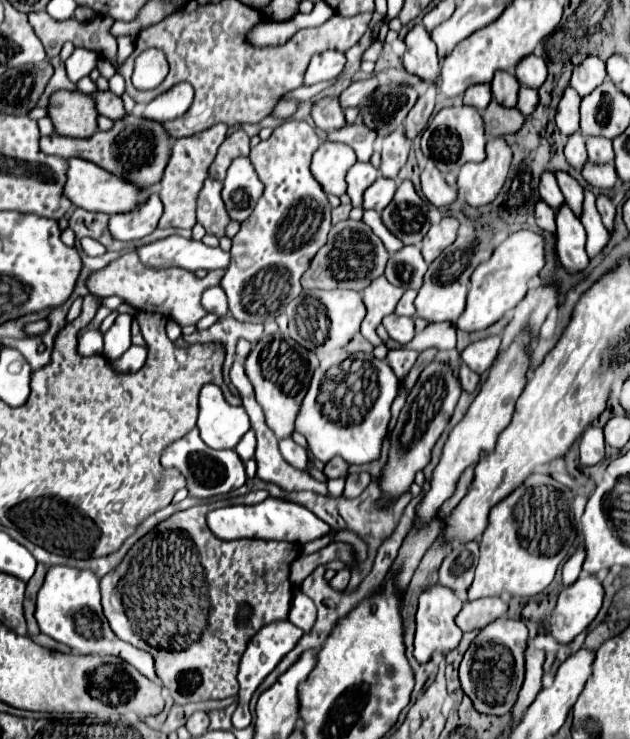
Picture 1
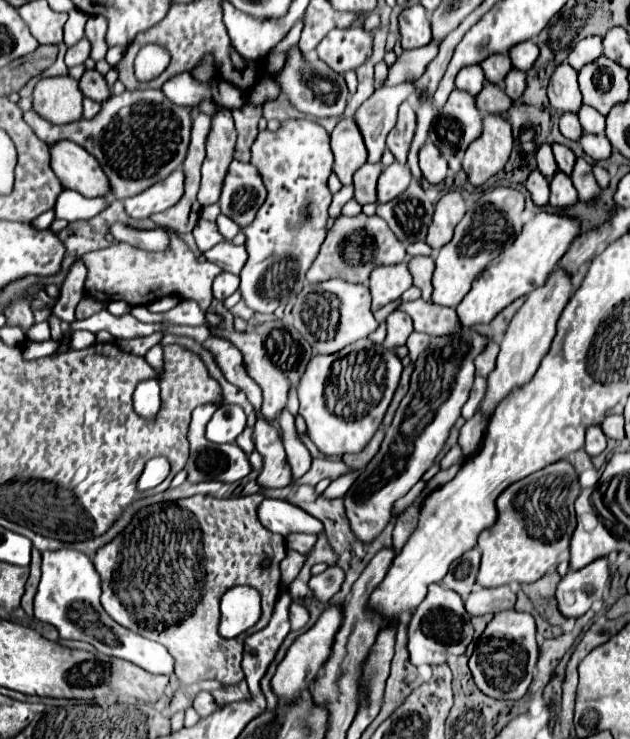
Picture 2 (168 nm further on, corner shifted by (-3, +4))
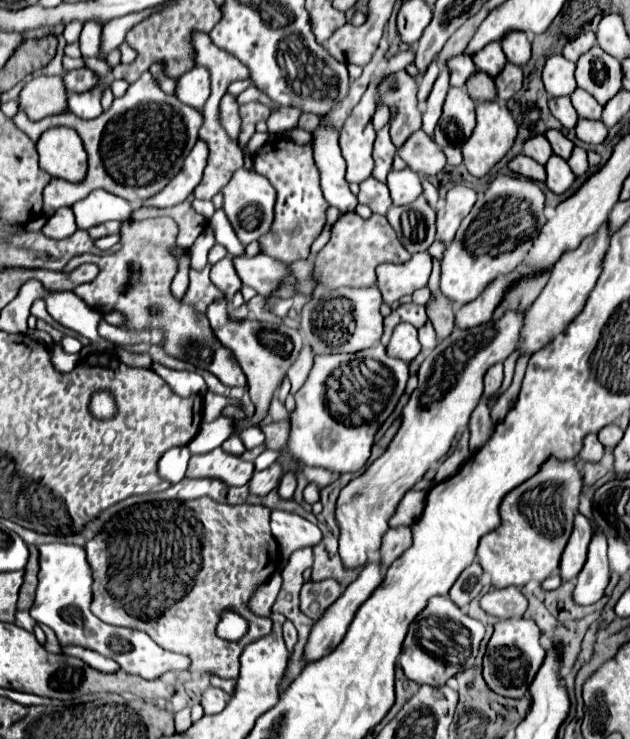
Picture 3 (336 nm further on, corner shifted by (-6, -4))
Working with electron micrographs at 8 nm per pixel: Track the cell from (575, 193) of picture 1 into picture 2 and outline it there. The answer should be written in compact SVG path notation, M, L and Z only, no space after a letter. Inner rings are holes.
M553 145L553 155L555 155L555 161L557 161L561 173L565 173L565 175L571 177L573 165L577 161L577 157L573 155L573 151L567 149L567 147L563 147L563 145Z

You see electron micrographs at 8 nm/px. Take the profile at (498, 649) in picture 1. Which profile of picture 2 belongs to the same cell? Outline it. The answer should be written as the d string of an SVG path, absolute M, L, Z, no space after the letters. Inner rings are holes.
M509 609L497 613L489 621L469 659L469 669L473 673L475 683L487 697L521 699L531 685L537 653L539 651L535 641L535 619L529 613Z

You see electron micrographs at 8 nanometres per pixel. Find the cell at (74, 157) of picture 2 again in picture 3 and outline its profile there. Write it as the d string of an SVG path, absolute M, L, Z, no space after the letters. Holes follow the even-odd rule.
M54 127L40 135L36 143L38 165L52 177L82 181L86 173L86 151L80 135L70 127Z

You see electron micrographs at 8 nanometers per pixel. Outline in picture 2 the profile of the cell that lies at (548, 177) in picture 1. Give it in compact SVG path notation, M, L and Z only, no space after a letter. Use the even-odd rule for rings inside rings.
M543 145L539 151L537 151L537 165L539 165L539 171L545 173L545 177L551 181L553 175L557 173L557 163L553 159L553 153L551 153L551 145Z

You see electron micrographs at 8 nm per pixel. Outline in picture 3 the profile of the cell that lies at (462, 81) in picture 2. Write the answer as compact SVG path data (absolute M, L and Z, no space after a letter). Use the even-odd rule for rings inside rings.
M466 53L450 57L446 61L446 67L450 69L450 85L456 85L456 87L464 87L464 81L474 73L472 57Z

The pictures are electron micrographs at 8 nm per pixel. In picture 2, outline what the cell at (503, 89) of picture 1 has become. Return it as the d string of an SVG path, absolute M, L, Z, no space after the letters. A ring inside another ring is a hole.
M497 55L497 57L487 57L487 61L481 63L481 67L483 67L483 71L485 71L487 81L489 81L489 83L495 83L495 85L503 85L509 69L513 69L513 65L511 65L511 61L509 61L507 55L505 55L505 57L501 57L501 55Z

